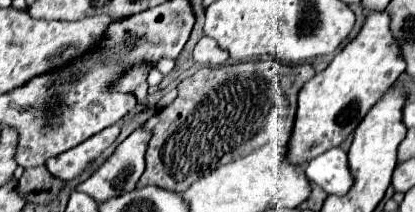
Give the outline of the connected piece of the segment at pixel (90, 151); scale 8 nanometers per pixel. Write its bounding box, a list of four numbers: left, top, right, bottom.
[47,120,123,181]

